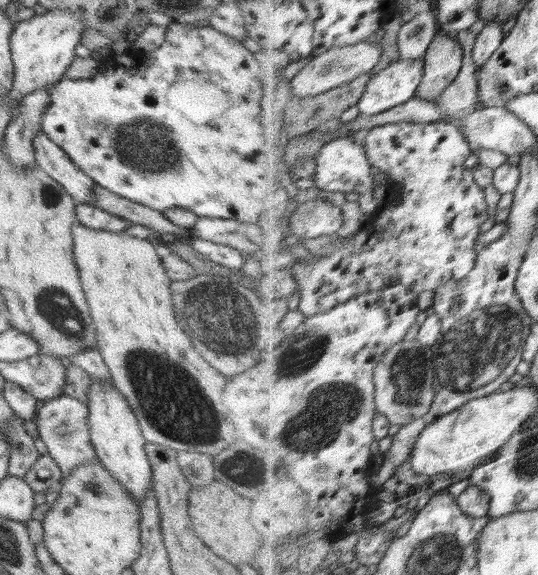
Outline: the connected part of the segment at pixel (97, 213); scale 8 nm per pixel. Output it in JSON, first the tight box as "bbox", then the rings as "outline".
{"bbox":[75,203,132,232],"outline":[[[87,203],[76,204],[75,213],[77,223],[93,230],[123,232],[132,226],[130,221]]]}

